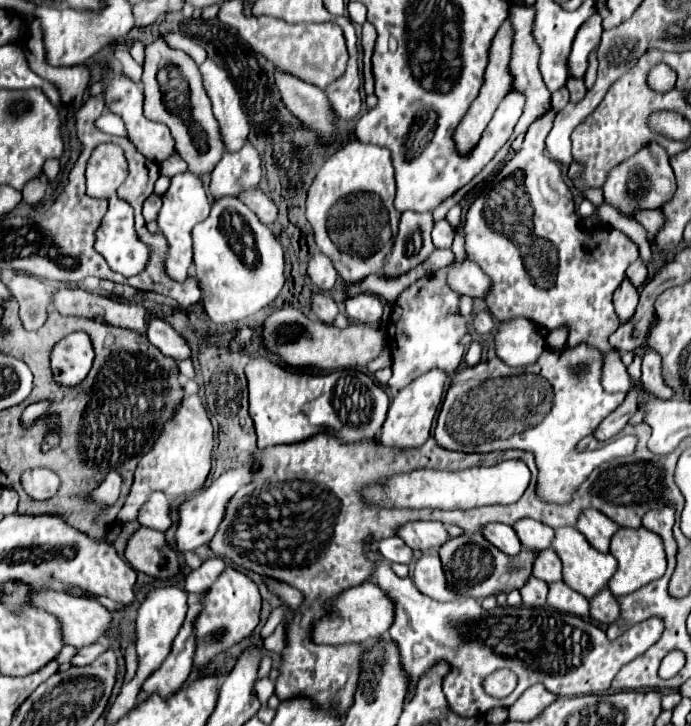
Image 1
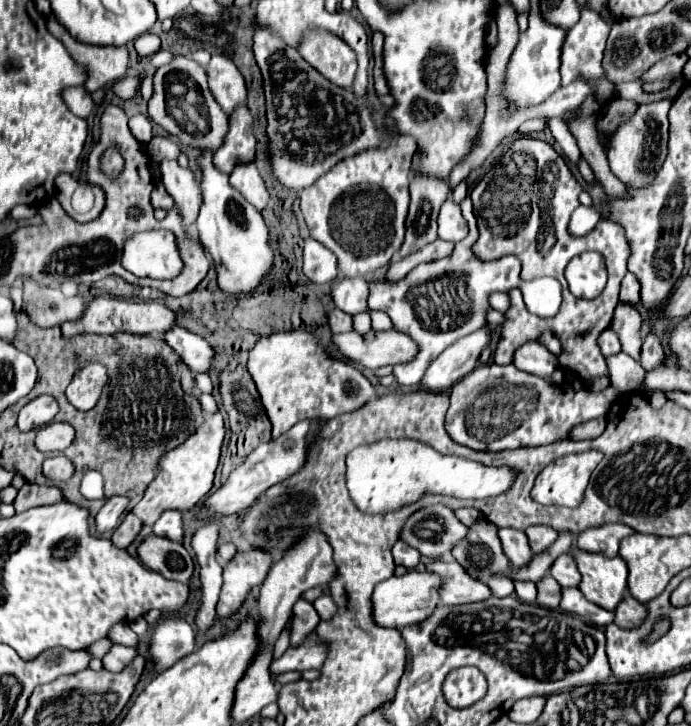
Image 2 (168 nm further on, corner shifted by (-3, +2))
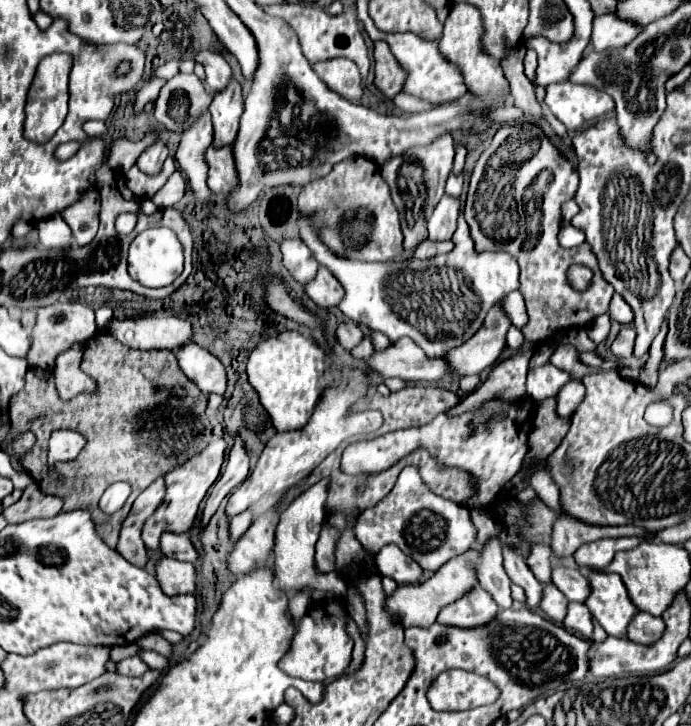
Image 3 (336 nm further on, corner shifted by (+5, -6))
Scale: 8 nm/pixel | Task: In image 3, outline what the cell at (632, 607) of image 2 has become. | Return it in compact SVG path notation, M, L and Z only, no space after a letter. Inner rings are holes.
M637 612L633 616L633 622L629 622L627 638L637 644L653 644L663 634L663 630L665 630L665 624L661 618L645 612Z

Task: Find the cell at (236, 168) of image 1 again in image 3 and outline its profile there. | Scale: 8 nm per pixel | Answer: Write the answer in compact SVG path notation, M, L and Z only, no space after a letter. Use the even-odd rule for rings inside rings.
M235 78L221 94L215 94L209 112L215 130L213 142L217 142L217 146L233 144L239 130L239 118L243 114L243 90Z

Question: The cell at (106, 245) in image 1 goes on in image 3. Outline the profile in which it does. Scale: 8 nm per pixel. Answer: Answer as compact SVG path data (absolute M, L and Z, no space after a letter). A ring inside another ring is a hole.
M149 228L141 232L129 246L129 274L133 280L149 288L169 286L183 270L183 246L169 228Z

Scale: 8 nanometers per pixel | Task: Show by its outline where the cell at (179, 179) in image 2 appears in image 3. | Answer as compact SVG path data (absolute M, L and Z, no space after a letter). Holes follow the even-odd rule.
M151 144L141 152L137 166L145 174L159 174L167 156L169 156L169 148L165 144Z

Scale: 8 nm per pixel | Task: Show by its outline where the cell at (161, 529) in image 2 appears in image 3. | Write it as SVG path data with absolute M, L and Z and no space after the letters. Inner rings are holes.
M161 534L159 550L165 556L175 558L175 560L183 560L183 562L195 562L197 560L197 552L195 552L187 534Z

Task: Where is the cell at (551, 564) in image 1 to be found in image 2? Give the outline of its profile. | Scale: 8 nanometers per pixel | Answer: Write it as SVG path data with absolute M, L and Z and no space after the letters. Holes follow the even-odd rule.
M563 554L561 558L555 560L555 564L551 566L551 576L555 576L555 580L563 586L579 586L581 582L581 574L577 570L577 562L573 558L573 554Z

